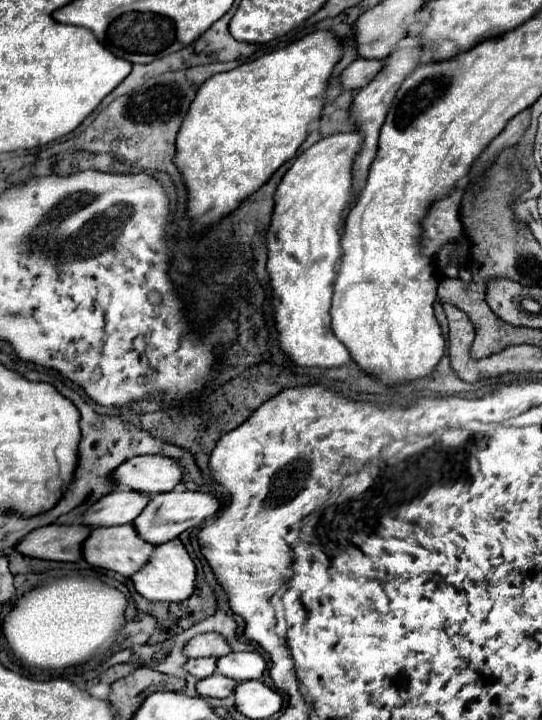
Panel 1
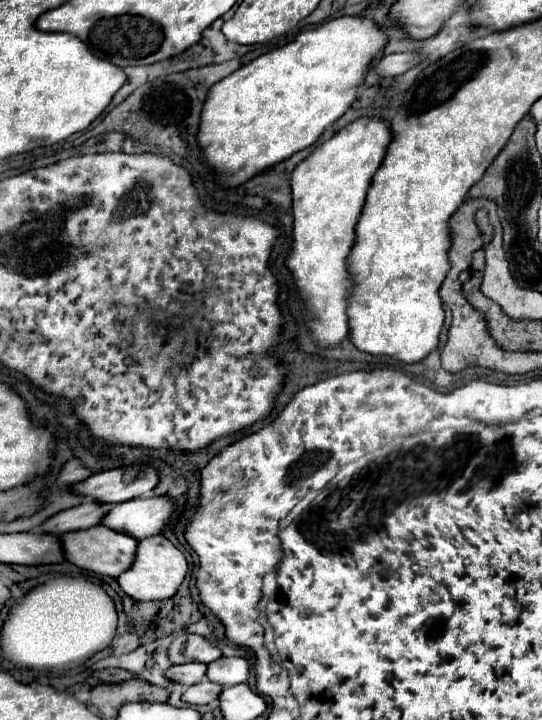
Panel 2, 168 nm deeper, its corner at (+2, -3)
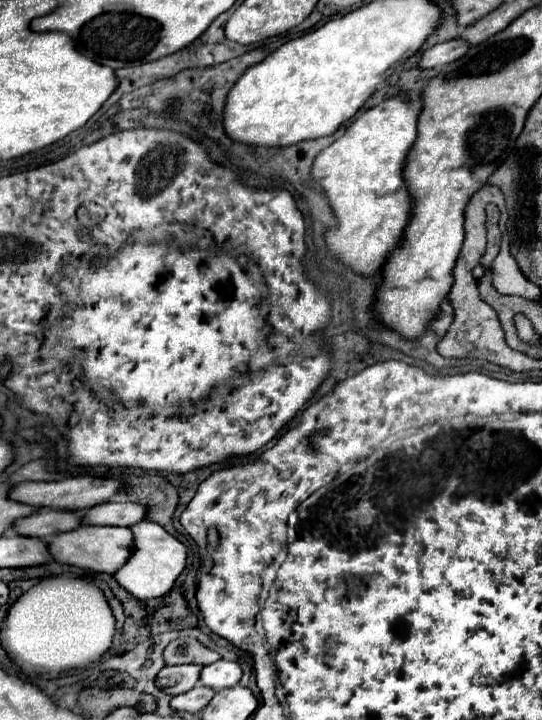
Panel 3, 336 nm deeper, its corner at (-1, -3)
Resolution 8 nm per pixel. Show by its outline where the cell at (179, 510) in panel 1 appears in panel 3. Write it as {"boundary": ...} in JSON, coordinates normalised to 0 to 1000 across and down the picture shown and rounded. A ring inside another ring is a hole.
{"boundary":[[[190,699],[157,710],[157,729],[216,729],[245,732],[271,718],[271,704],[260,699]]]}

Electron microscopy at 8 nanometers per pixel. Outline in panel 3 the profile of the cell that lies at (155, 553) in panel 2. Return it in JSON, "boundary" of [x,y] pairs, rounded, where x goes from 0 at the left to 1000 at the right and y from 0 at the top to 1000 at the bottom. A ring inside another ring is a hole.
{"boundary":[[[271,721],[242,732],[242,738],[249,743],[245,771],[208,801],[223,815],[231,815],[253,832],[282,832],[282,829],[308,826],[319,818],[323,804],[341,790],[345,763],[319,743],[312,743],[297,729]]]}

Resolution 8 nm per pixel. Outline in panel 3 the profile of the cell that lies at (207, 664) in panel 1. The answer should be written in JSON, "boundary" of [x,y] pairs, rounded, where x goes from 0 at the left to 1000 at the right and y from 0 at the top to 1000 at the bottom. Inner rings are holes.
{"boundary":[[[319,924],[319,926],[301,926],[290,940],[290,951],[312,963],[312,965],[334,965],[367,951],[371,940],[371,924]]]}

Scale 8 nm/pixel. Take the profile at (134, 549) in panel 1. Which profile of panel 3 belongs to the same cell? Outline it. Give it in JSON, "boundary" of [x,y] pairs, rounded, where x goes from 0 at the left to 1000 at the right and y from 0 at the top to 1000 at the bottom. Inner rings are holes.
{"boundary":[[[149,729],[146,735],[135,735],[131,740],[101,743],[90,754],[90,763],[98,768],[98,776],[109,779],[109,782],[124,782],[124,785],[138,785],[138,788],[149,788],[149,790],[208,799],[245,771],[242,763],[249,763],[249,754],[245,754],[245,740],[242,740],[238,732]]]}

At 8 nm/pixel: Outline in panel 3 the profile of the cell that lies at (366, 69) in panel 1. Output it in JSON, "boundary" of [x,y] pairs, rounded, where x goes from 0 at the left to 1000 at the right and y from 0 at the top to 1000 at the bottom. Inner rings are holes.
{"boundary":[[[832,54],[832,57],[821,57],[821,60],[799,63],[795,68],[777,74],[769,93],[773,96],[795,96],[795,93],[825,90],[825,88],[854,79],[854,74],[862,74],[862,68],[865,68],[865,63],[851,54]]]}

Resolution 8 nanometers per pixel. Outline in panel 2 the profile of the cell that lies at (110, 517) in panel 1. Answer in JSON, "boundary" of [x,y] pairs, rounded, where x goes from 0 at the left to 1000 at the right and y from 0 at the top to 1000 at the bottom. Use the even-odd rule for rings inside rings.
{"boundary":[[[155,693],[148,701],[103,713],[96,721],[85,721],[74,729],[74,738],[96,740],[96,743],[114,743],[125,738],[162,735],[162,732],[173,732],[188,724],[196,707],[199,704],[192,704],[170,693]]]}

